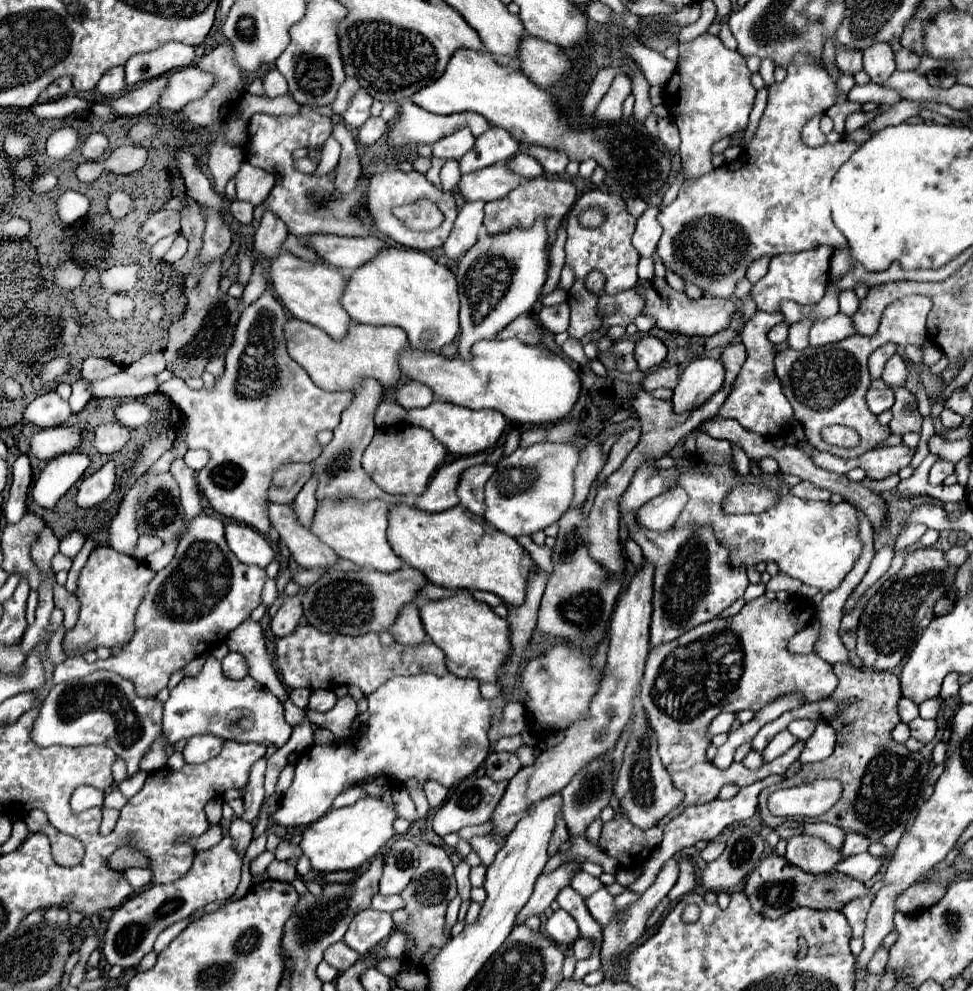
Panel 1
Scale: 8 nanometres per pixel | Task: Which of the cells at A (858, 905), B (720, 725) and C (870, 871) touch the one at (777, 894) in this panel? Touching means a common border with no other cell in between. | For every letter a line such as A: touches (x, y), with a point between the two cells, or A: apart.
A: touches (853, 898)
B: apart
C: touches (849, 875)

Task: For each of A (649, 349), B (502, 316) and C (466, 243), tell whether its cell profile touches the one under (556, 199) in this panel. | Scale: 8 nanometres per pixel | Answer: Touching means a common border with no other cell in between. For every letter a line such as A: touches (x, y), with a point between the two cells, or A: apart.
A: apart
B: touches (525, 228)
C: touches (483, 216)

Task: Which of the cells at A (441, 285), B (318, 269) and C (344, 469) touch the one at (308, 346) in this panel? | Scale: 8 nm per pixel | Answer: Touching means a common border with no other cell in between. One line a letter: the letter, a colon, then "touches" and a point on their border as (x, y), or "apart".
A: touches (385, 324)
B: touches (321, 328)
C: touches (375, 379)

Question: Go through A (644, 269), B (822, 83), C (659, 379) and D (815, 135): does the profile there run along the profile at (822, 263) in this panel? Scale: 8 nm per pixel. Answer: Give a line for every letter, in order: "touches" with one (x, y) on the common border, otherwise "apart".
A: apart
B: touches (805, 250)
C: apart
D: apart

